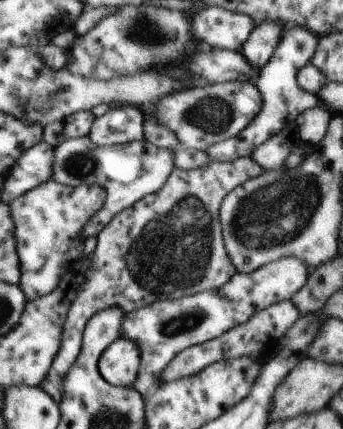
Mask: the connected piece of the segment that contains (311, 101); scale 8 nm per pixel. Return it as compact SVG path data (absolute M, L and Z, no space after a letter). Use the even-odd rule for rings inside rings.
M298 26L286 28L278 48L274 50L274 56L260 70L258 80L255 80L262 96L260 112L238 137L229 138L227 141L222 141L208 148L206 152L210 161L232 162L239 158L250 157L266 140L278 134L288 124L299 121L300 114L318 104L317 96L302 89L296 80L298 70L302 66L306 66L310 62L312 54L315 53L317 42L318 40L314 38L314 34L310 34L304 28L298 28Z

